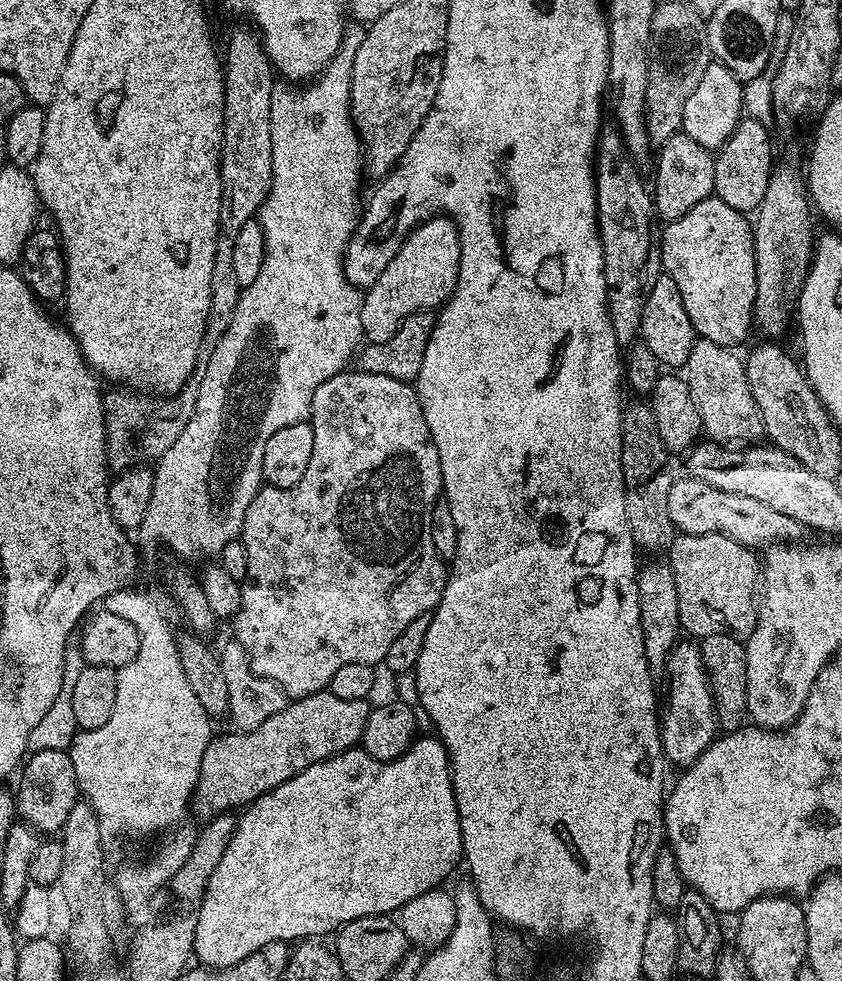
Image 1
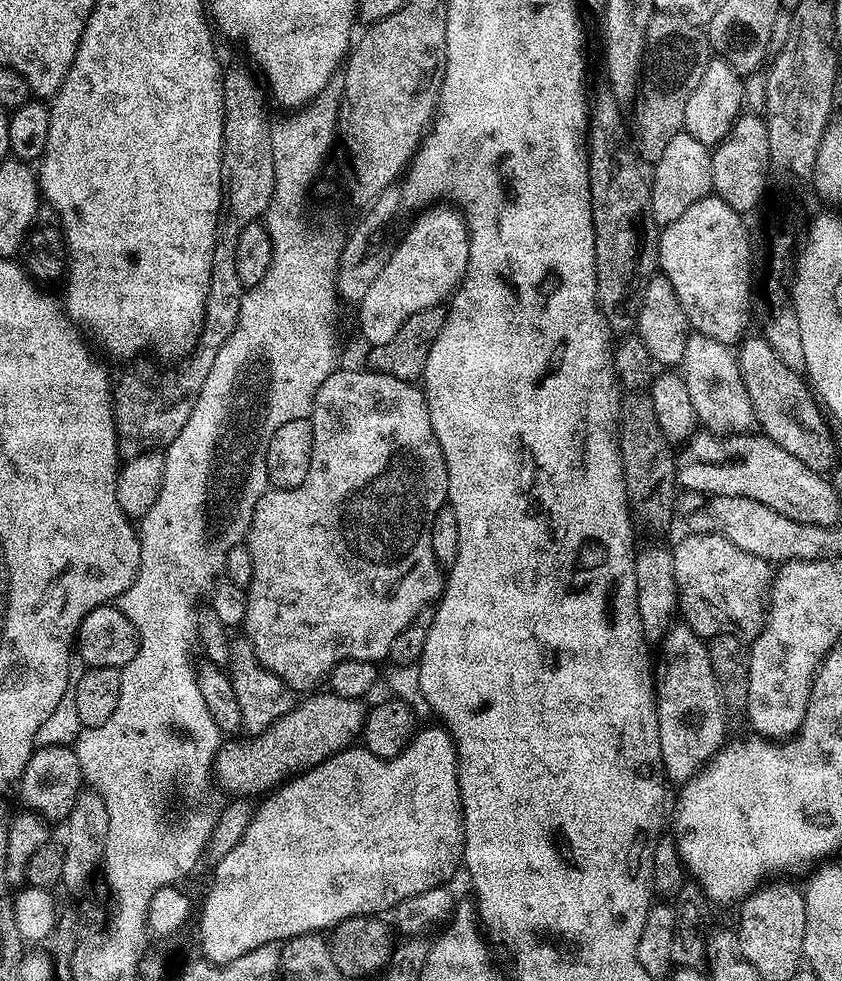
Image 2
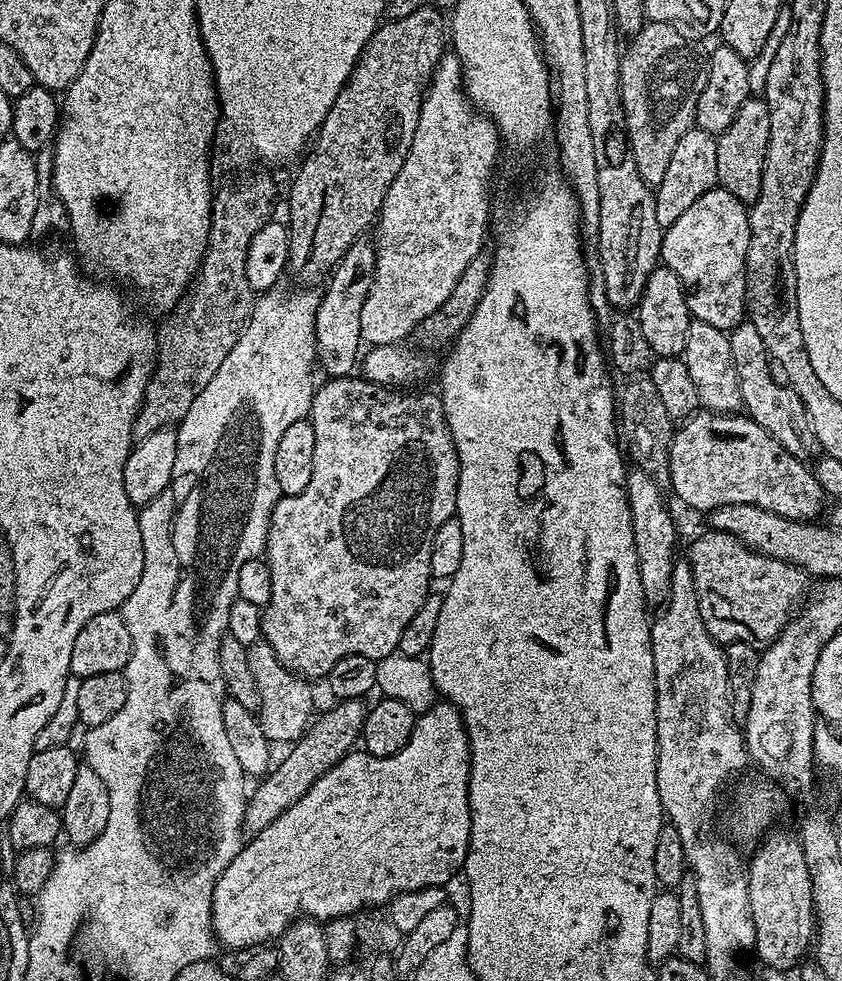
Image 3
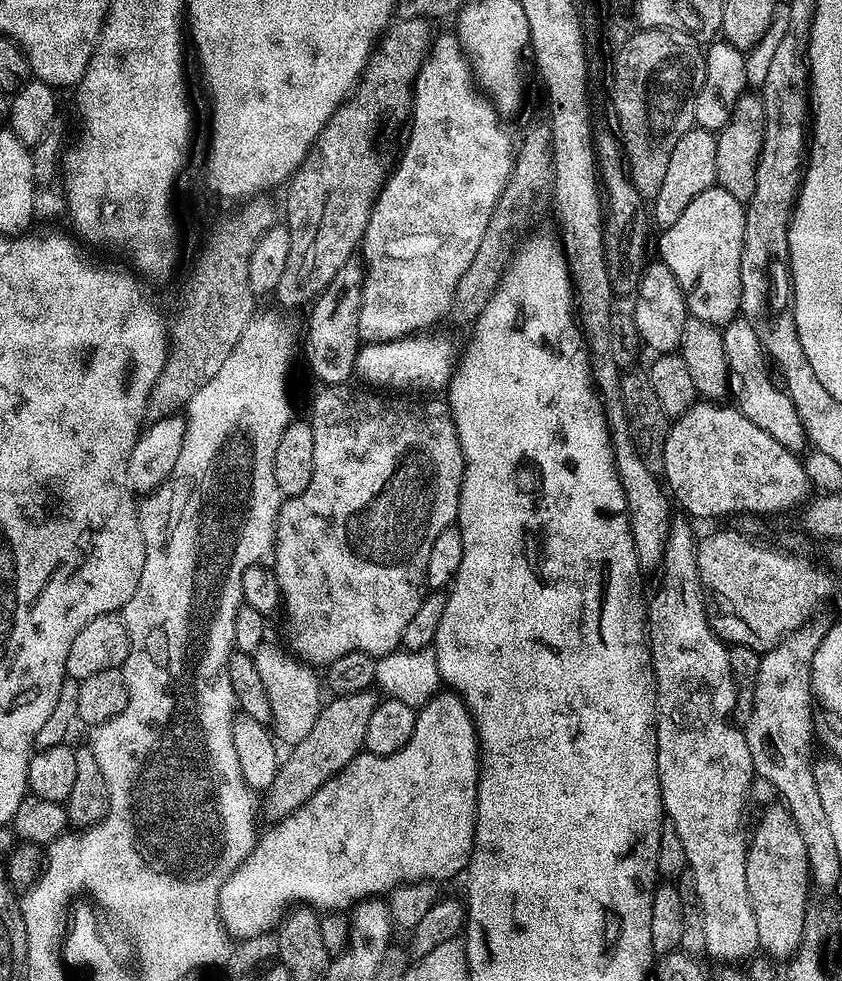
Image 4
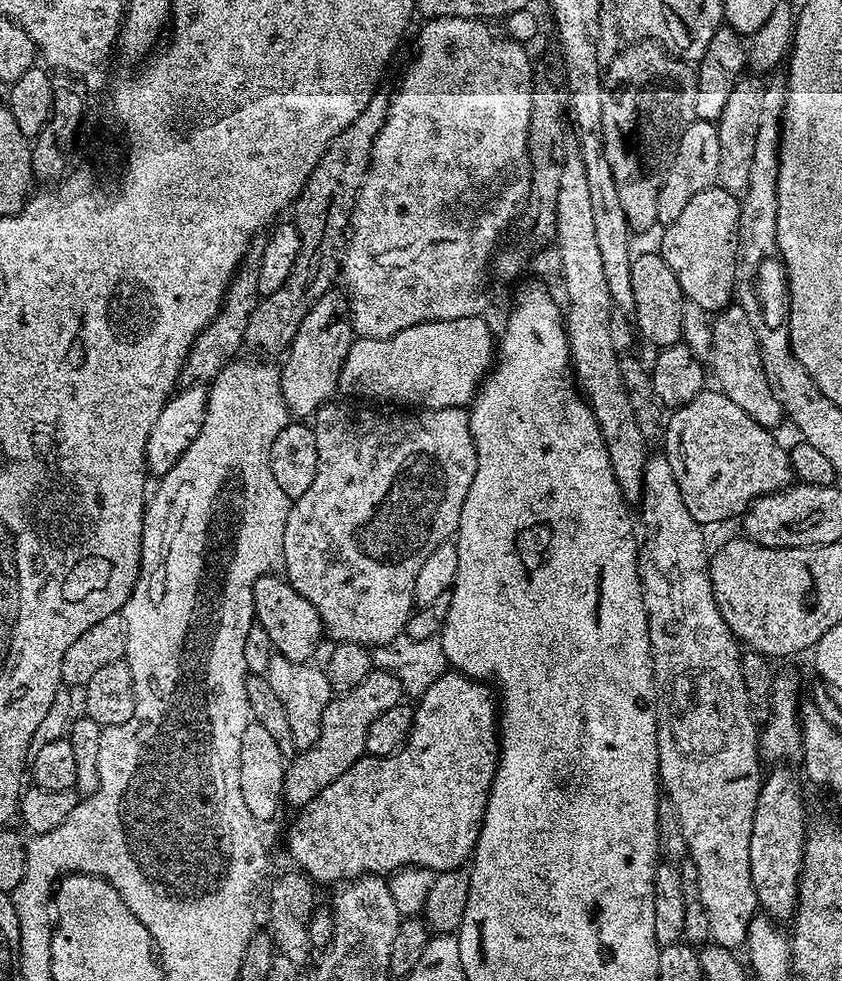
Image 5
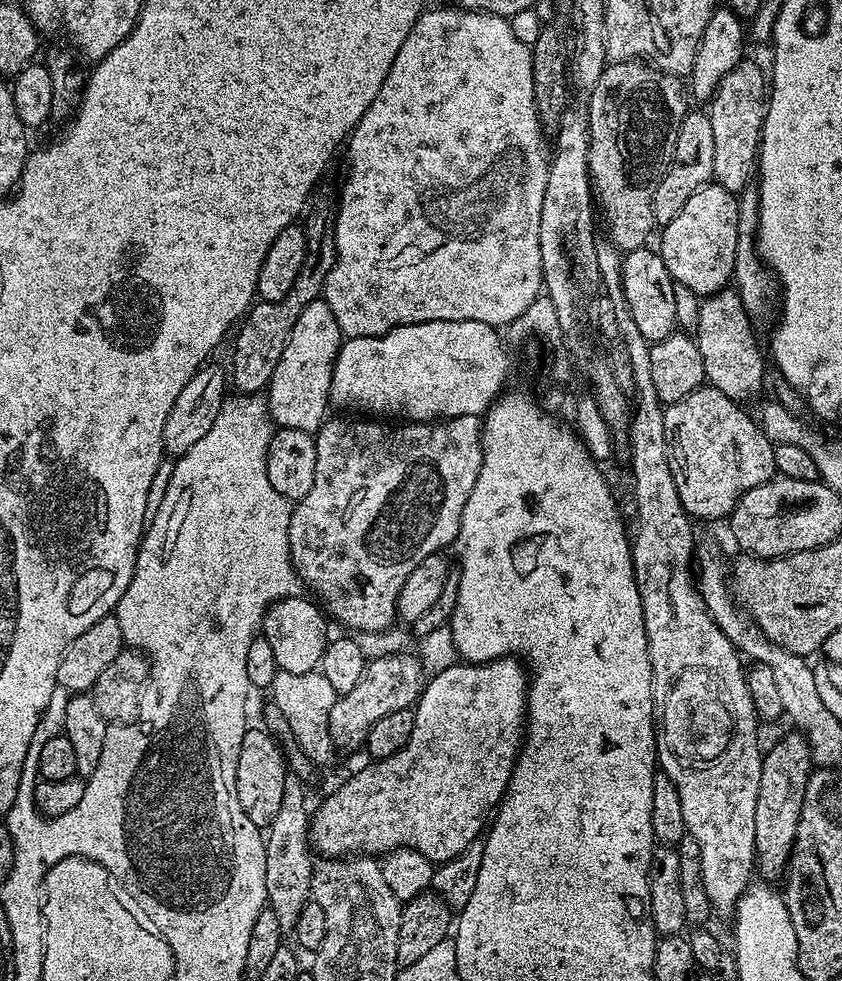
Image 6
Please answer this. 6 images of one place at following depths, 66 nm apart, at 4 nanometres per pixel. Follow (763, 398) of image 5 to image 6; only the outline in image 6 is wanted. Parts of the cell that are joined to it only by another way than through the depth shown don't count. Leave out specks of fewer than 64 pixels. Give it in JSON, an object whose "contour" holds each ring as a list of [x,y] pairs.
{"contour":[[[721,290],[699,301],[699,312],[694,325],[694,339],[702,354],[704,379],[709,385],[732,400],[744,402],[764,384],[764,360],[756,345],[756,336],[747,324],[747,319],[739,320],[742,305],[735,291]]]}

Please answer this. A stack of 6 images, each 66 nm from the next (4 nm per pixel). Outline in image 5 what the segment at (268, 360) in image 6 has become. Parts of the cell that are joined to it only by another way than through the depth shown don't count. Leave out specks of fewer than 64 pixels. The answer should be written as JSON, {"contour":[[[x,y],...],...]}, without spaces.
{"contour":[[[377,94],[366,106],[364,113],[322,154],[318,166],[306,178],[306,186],[300,191],[300,197],[294,205],[294,223],[300,235],[298,258],[290,270],[290,278],[274,290],[274,294],[263,297],[250,314],[244,344],[252,352],[261,352],[261,357],[276,358],[287,353],[292,346],[294,334],[298,334],[298,326],[302,326],[302,318],[310,314],[310,306],[322,298],[322,294],[333,291],[335,282],[342,272],[344,252],[348,249],[348,234],[352,223],[352,212],[356,208],[356,198],[364,179],[368,177],[368,165],[372,163],[372,143],[378,130],[384,125],[388,116],[389,97]]]}

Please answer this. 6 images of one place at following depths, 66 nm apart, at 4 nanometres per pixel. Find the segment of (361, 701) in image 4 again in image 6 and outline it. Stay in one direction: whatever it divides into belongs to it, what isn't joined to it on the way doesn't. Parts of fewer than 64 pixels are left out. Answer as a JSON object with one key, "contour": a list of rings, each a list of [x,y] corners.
{"contour":[[[411,651],[395,652],[393,656],[383,656],[377,660],[368,660],[364,666],[362,678],[358,678],[354,690],[345,696],[337,696],[334,710],[330,710],[330,734],[337,749],[363,749],[368,742],[370,726],[394,710],[412,708],[420,699],[426,683],[426,673],[419,655]]]}

